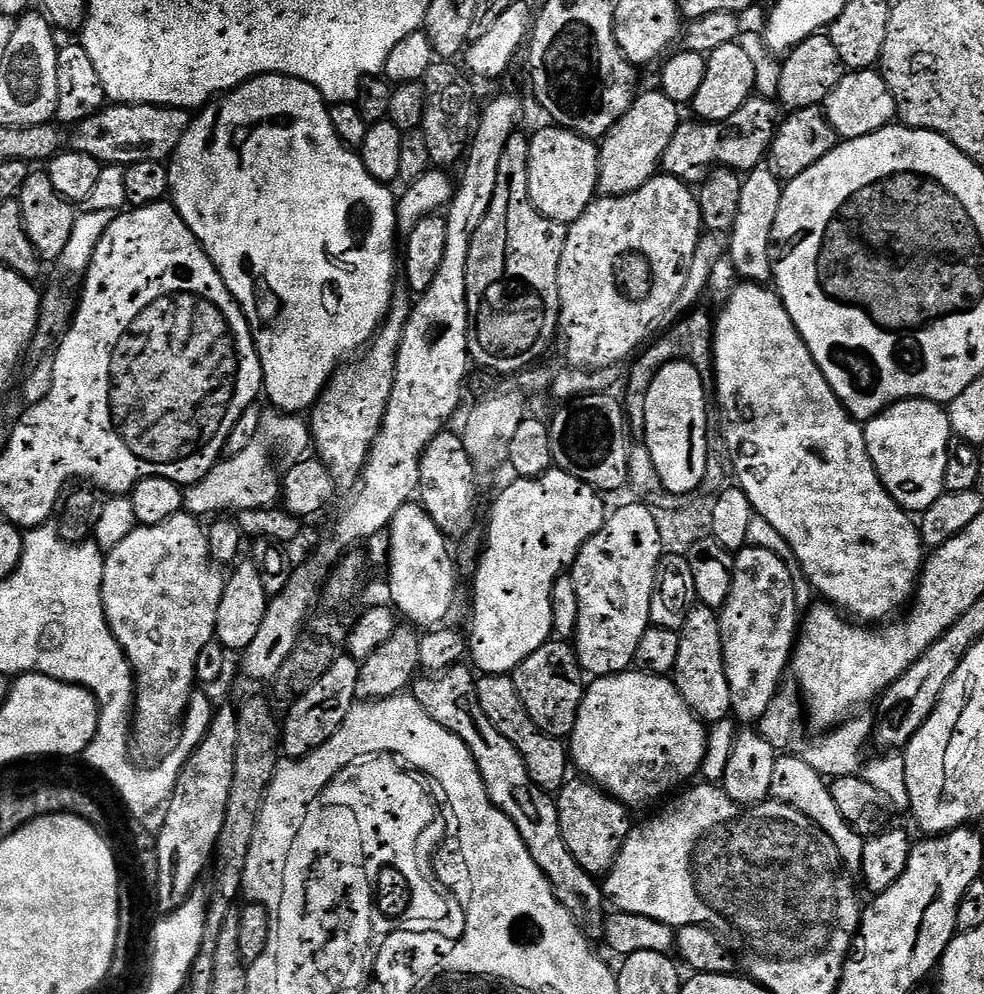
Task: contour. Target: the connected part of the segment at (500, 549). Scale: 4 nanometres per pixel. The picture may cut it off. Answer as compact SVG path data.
M553 467L551 470L543 472L541 476L516 478L513 481L509 488L501 490L500 497L492 504L492 517L488 520L488 545L485 546L484 553L480 556L480 565L476 568L476 585L472 588L476 597L472 600L472 636L470 632L466 640L466 648L470 653L470 660L472 656L473 661L471 660L471 663L474 665L475 671L486 676L506 676L515 672L516 667L523 660L530 658L530 654L534 654L534 650L538 650L538 646L542 646L548 640L553 639L552 591L556 585L556 580L565 575L566 570L571 569L580 548L602 527L606 519L606 511L604 512L605 497L586 482L566 474L561 468Z

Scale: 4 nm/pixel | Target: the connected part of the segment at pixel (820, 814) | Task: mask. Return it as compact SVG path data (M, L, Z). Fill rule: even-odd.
M788 754L777 755L774 762L774 775L770 782L771 799L780 804L789 804L794 810L806 814L806 818L810 818L810 822L814 822L822 831L830 834L830 842L834 842L834 846L838 850L840 860L844 864L844 871L849 874L859 873L862 866L865 837L858 835L854 826L850 826L850 822L846 822L846 818L842 818L832 797L829 781L820 776L818 770L814 770L814 766L810 766L810 762L804 760L803 755L784 755Z

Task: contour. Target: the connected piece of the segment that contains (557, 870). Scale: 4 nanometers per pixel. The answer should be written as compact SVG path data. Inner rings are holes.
M461 662L455 668L447 668L439 674L421 675L413 683L410 694L420 703L422 710L426 710L426 714L438 722L438 726L446 726L446 730L462 738L482 774L482 782L494 806L502 810L502 814L506 814L514 826L518 826L518 834L522 834L526 850L530 850L534 862L550 882L558 902L576 919L580 931L589 941L599 941L604 935L606 915L606 897L601 885L597 877L586 874L586 870L574 862L574 854L566 850L566 842L562 842L562 830L558 826L555 799L532 781L526 770L526 762L522 762L522 754L518 754L518 750L514 750L514 746L506 742L498 730L494 730L490 718L486 718L482 706L478 706L476 681L473 669Z

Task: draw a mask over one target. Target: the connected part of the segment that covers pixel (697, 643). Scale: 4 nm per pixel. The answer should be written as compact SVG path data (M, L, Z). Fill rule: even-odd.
M693 603L686 614L686 622L678 630L678 662L674 673L676 689L682 694L686 706L700 717L705 725L713 726L719 720L732 716L730 682L726 682L726 666L722 654L722 630L717 609Z

